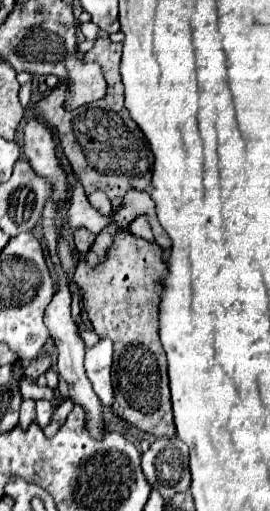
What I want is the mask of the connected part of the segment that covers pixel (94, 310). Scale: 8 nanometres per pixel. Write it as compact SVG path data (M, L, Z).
M117 234L105 264L97 268L79 262L75 282L83 292L89 320L99 338L113 342L113 414L153 436L175 436L169 400L165 350L159 342L159 302L167 264L163 250L133 234Z

